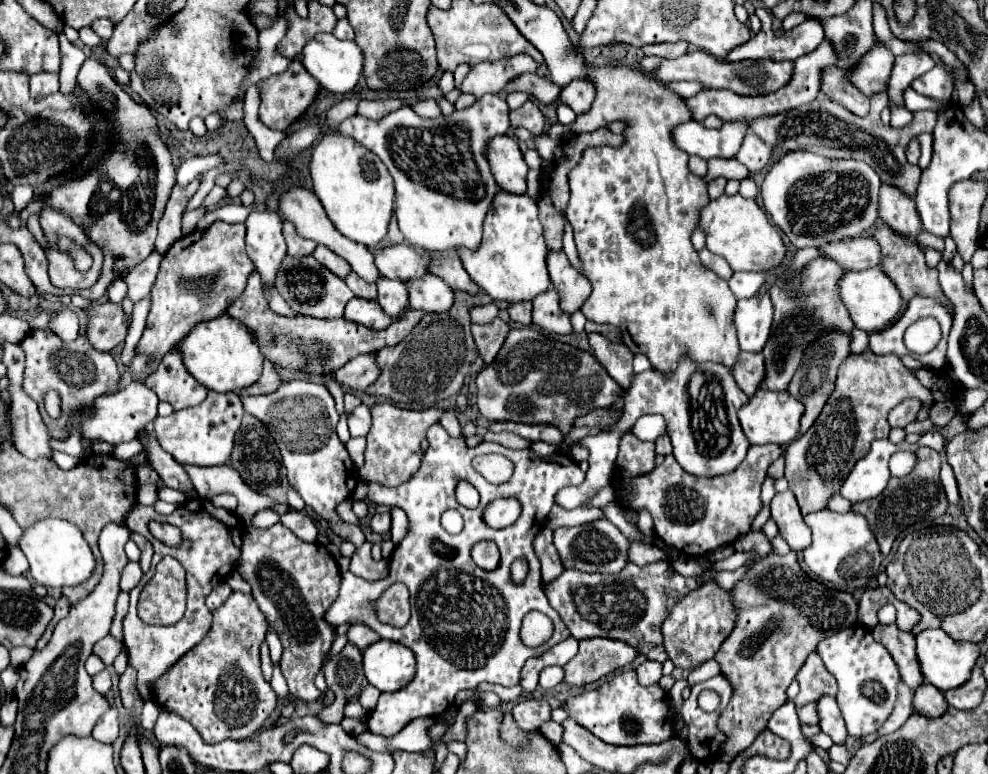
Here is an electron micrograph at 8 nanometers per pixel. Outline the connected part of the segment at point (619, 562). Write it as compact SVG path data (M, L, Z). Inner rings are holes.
M597 520L595 524L575 526L575 528L557 528L553 532L553 544L559 552L563 566L575 568L581 572L615 574L627 562L627 538L609 520Z

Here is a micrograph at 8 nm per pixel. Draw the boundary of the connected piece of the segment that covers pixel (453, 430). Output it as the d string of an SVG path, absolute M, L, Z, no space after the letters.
M455 408L447 410L447 412L441 416L439 422L443 424L443 428L447 428L447 432L449 432L451 436L461 436L461 424L459 424L457 410L455 410Z

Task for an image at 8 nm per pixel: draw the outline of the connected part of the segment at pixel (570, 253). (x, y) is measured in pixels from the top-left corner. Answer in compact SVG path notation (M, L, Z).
M569 224L565 226L565 238L563 238L563 252L567 254L567 258L569 258L571 266L573 266L573 268L575 268L577 272L585 274L585 272L583 272L583 262L581 262L581 258L579 258L577 246L575 246L575 242L573 242L573 228L571 228Z

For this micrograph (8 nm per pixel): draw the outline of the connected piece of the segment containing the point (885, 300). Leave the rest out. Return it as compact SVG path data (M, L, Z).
M881 268L845 272L839 278L837 288L839 288L839 298L845 304L853 324L865 332L877 332L877 330L887 328L903 308L903 298L899 294L897 286L883 274Z

